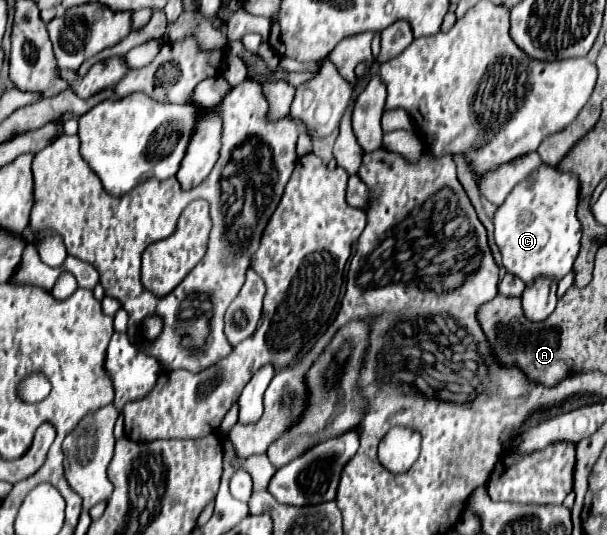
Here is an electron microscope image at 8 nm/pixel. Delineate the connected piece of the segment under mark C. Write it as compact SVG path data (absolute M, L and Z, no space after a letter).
M539 165L525 181L515 185L503 205L495 211L495 243L503 257L507 273L531 283L539 275L553 279L565 277L573 269L579 253L581 223L575 215L579 197L579 179L573 173L563 173L553 165Z

